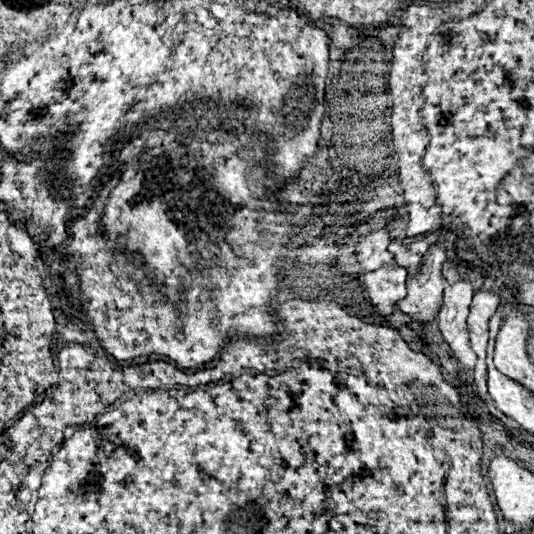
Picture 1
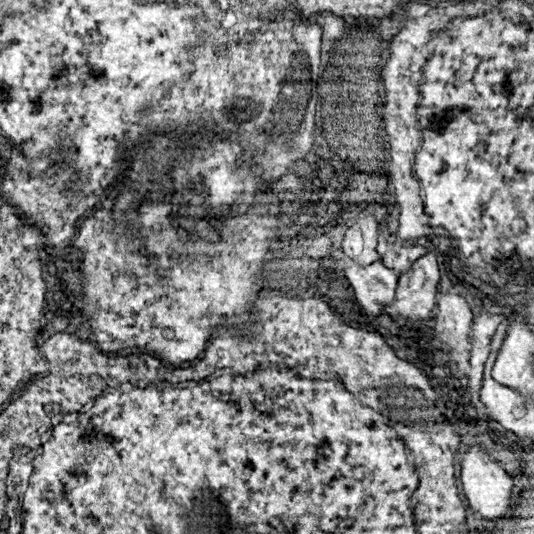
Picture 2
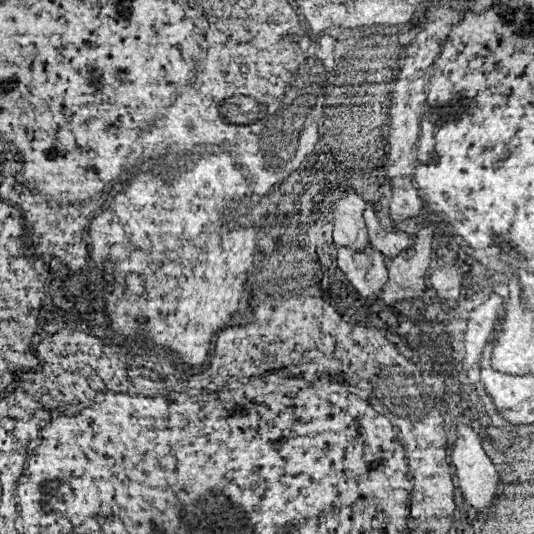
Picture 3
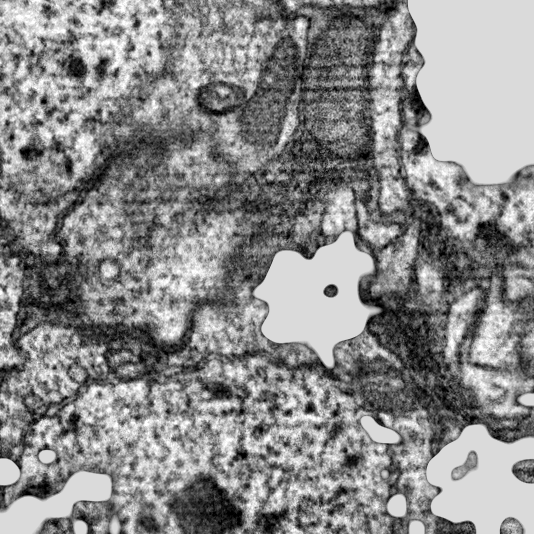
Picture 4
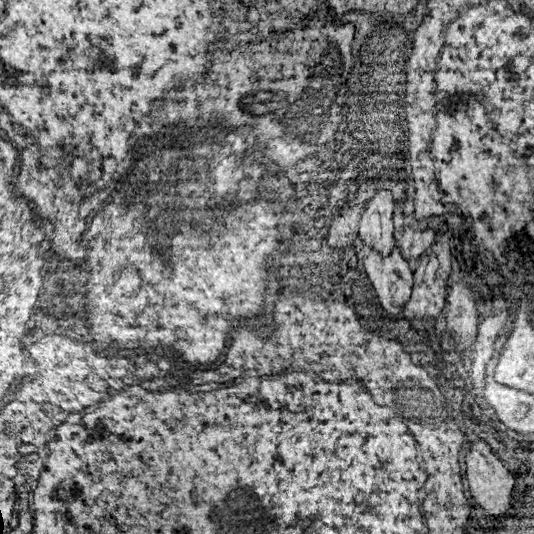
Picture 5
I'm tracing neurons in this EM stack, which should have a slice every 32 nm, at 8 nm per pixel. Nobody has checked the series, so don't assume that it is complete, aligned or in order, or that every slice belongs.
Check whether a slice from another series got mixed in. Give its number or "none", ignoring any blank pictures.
none

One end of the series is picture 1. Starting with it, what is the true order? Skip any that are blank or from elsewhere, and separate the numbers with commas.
1, 2, 5, 4, 3

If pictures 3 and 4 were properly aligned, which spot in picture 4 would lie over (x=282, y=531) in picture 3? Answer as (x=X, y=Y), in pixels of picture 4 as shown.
(x=264, y=521)

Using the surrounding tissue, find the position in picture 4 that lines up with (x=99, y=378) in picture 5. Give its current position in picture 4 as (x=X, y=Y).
(x=81, y=367)

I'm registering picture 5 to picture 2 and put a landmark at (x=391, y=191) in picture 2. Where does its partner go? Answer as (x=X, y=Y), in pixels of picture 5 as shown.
(x=407, y=170)

